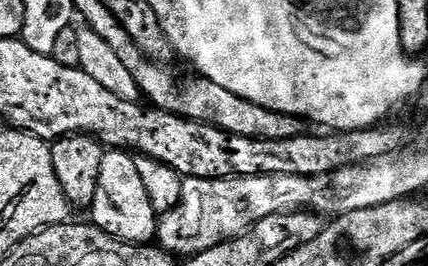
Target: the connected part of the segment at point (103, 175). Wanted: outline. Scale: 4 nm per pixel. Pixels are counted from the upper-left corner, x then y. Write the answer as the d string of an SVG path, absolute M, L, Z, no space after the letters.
M124 150L106 151L103 166L99 166L99 190L95 190L91 215L91 223L96 228L117 240L142 246L152 245L156 241L159 213L155 206L151 206L151 198L147 198L143 178L139 178L139 170L130 153Z

